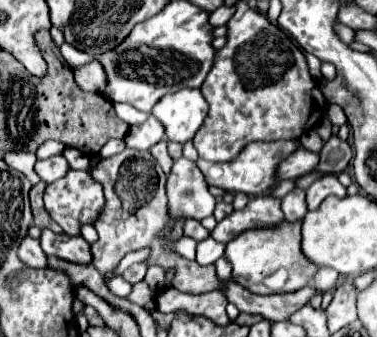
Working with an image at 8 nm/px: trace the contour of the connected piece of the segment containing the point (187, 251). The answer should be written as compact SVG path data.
M181 237L181 239L173 241L171 251L177 255L183 255L185 259L195 259L195 247L197 247L197 241L193 241L189 237Z

